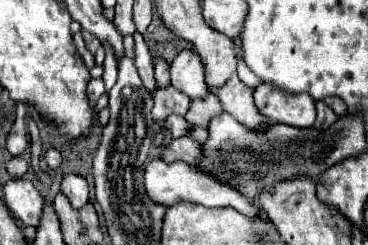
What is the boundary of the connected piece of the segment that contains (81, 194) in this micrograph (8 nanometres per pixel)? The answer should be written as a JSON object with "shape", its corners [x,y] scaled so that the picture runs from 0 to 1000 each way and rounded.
{"shape":[[[179,706],[168,722],[168,763],[163,788],[174,788],[201,853],[217,853],[223,837],[239,829],[239,747],[223,714],[207,706]]]}

